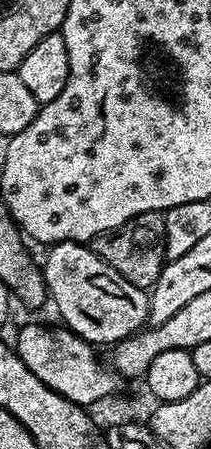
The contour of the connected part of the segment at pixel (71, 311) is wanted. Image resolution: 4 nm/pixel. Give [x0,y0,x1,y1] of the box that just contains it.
[42,241,149,347]

